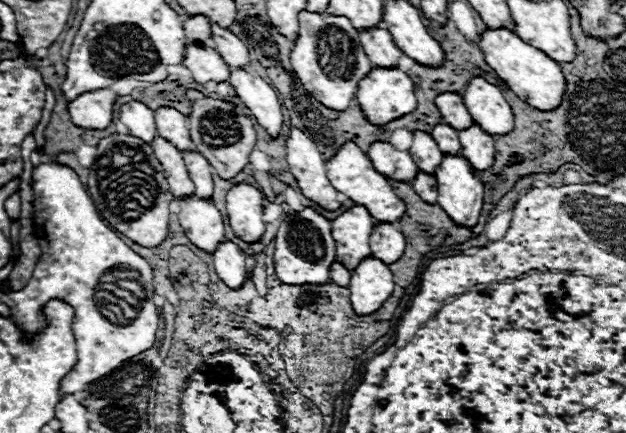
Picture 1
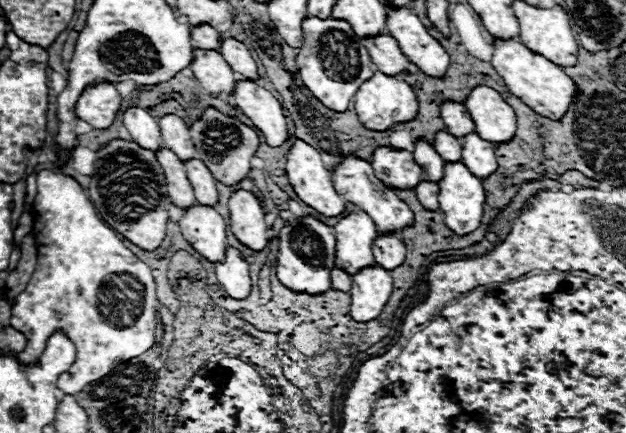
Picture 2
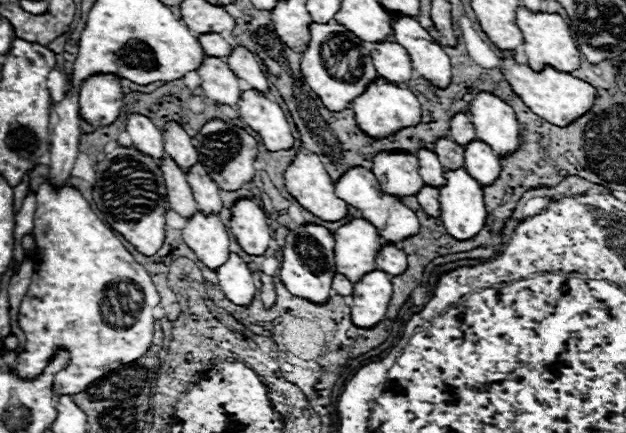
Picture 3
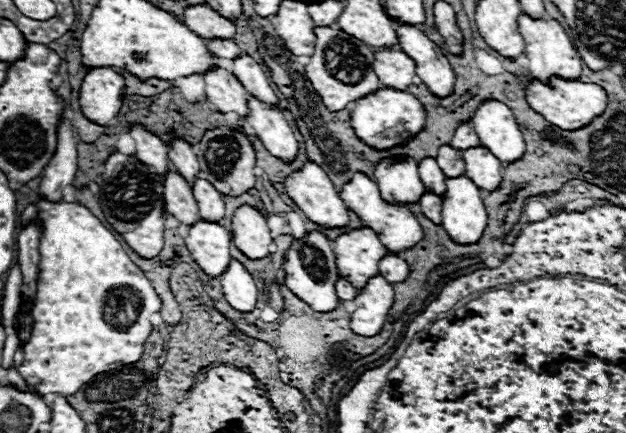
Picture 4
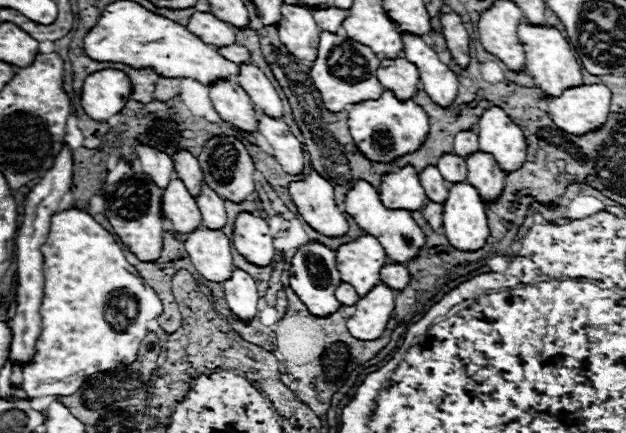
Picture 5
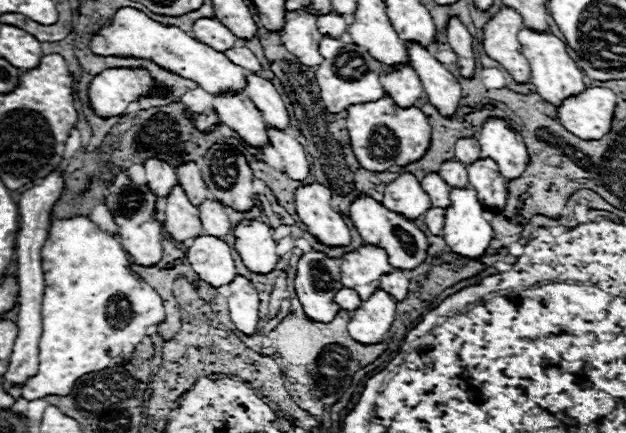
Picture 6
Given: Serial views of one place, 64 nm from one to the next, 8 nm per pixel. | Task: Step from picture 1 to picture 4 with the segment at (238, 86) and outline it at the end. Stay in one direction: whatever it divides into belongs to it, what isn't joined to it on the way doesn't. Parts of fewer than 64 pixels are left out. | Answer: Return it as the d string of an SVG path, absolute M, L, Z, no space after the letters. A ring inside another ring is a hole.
M248 94L248 114L246 122L254 128L254 134L264 142L266 150L278 158L292 158L298 152L298 140L292 128L284 120L282 110L262 104L258 98Z

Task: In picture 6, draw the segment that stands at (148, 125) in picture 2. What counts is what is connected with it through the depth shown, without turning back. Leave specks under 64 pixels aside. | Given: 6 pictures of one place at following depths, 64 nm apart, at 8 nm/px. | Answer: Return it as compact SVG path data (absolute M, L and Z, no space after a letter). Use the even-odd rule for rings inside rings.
M148 158L144 162L144 168L146 168L146 178L148 178L150 188L160 198L168 196L168 192L172 190L172 186L178 182L174 168L166 160L158 160L158 158Z

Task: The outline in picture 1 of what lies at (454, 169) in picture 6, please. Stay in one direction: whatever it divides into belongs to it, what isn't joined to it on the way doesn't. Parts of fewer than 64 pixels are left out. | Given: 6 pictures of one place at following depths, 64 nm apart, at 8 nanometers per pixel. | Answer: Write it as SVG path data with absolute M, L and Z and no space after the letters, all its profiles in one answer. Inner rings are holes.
M440 122L432 128L432 138L436 138L442 152L460 152L462 150L460 140L458 140L458 132L444 122Z

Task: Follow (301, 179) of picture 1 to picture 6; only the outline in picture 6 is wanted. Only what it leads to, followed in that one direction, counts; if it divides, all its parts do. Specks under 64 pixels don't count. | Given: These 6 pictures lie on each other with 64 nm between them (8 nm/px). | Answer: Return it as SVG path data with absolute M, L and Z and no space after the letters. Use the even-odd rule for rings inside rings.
M318 182L298 186L294 192L298 216L308 232L328 246L346 246L350 244L350 230L342 214L330 206L330 198L332 190Z

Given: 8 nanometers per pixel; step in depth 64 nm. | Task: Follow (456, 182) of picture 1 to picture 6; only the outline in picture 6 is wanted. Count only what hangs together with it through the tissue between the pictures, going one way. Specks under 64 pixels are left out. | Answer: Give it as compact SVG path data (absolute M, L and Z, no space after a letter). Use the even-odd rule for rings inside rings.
M452 188L450 206L446 208L446 216L444 216L444 240L452 252L468 258L482 256L484 250L490 246L492 228L484 220L484 206L478 202L476 192L472 188Z

